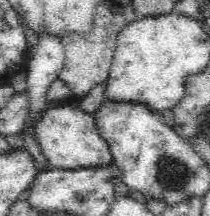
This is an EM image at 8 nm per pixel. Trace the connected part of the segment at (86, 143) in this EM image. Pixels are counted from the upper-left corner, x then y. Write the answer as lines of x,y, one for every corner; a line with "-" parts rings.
62,102
56,107
48,107
44,119
36,127
38,143
53,169
80,170
84,166
103,165
113,160
110,146
100,136
94,120
80,107
66,106

